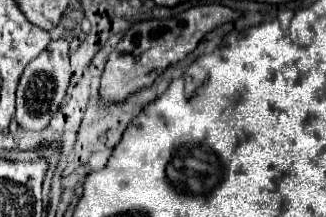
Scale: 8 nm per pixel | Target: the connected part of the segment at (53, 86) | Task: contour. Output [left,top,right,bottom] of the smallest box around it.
[16,39,70,129]

